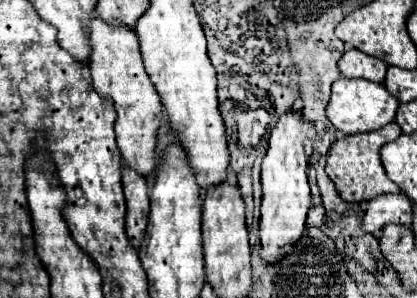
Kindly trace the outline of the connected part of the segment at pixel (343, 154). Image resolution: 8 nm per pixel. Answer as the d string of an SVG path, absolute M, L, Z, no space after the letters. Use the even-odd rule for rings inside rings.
M391 122L379 130L373 130L373 132L367 132L367 134L353 134L353 136L345 136L341 140L335 140L331 144L331 150L329 150L329 156L327 156L327 176L335 182L341 198L345 202L361 202L361 200L373 200L375 196L379 194L399 194L401 188L387 178L385 174L385 168L381 164L381 148L395 140L397 136L401 136L401 128Z

